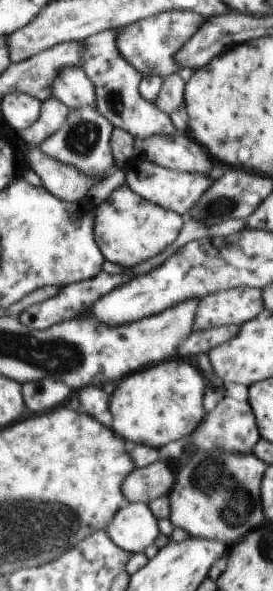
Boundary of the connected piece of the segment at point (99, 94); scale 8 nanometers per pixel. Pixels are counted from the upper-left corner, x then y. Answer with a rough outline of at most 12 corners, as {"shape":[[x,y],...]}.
{"shape":[[116,29],[93,34],[82,68],[96,109],[134,138],[187,135],[139,91]]}

